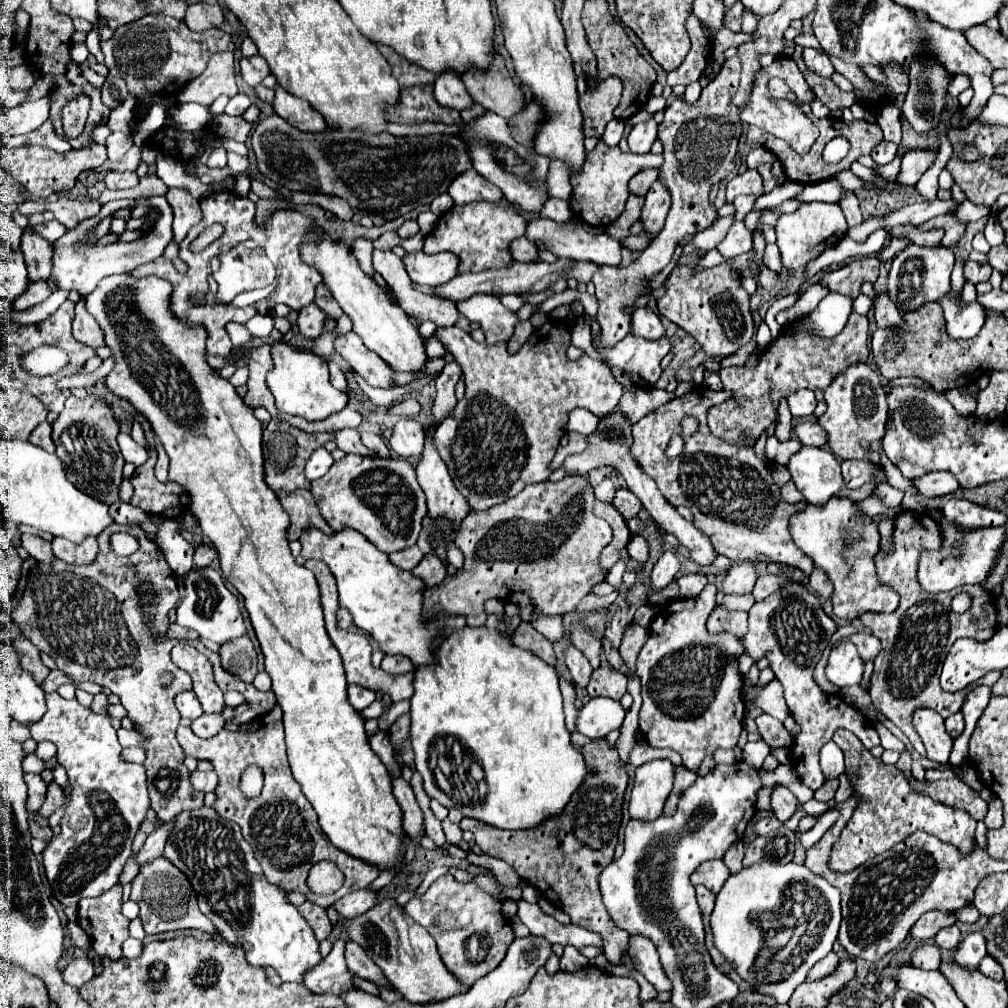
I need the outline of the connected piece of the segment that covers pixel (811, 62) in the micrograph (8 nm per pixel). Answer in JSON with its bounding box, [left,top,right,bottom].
[803,49,835,77]

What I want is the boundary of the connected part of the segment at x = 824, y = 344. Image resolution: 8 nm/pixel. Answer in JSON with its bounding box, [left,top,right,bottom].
[707,311,869,441]

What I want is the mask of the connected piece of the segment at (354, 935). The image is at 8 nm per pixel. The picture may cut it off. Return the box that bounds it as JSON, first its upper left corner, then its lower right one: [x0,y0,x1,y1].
[345,899,467,1003]

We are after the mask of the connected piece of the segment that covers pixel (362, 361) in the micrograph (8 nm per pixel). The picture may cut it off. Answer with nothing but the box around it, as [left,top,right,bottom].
[335,331,393,387]

